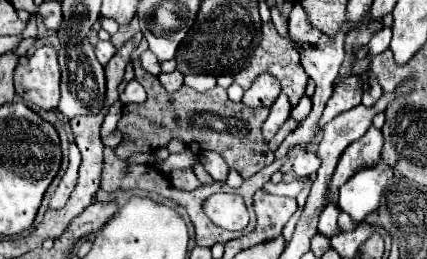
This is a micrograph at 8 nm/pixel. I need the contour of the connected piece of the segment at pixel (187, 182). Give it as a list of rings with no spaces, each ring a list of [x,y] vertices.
[[[178,169],[178,171],[170,171],[170,179],[172,183],[182,189],[182,191],[194,191],[196,187],[200,187],[202,183],[198,181],[198,177],[194,175],[192,169]]]

